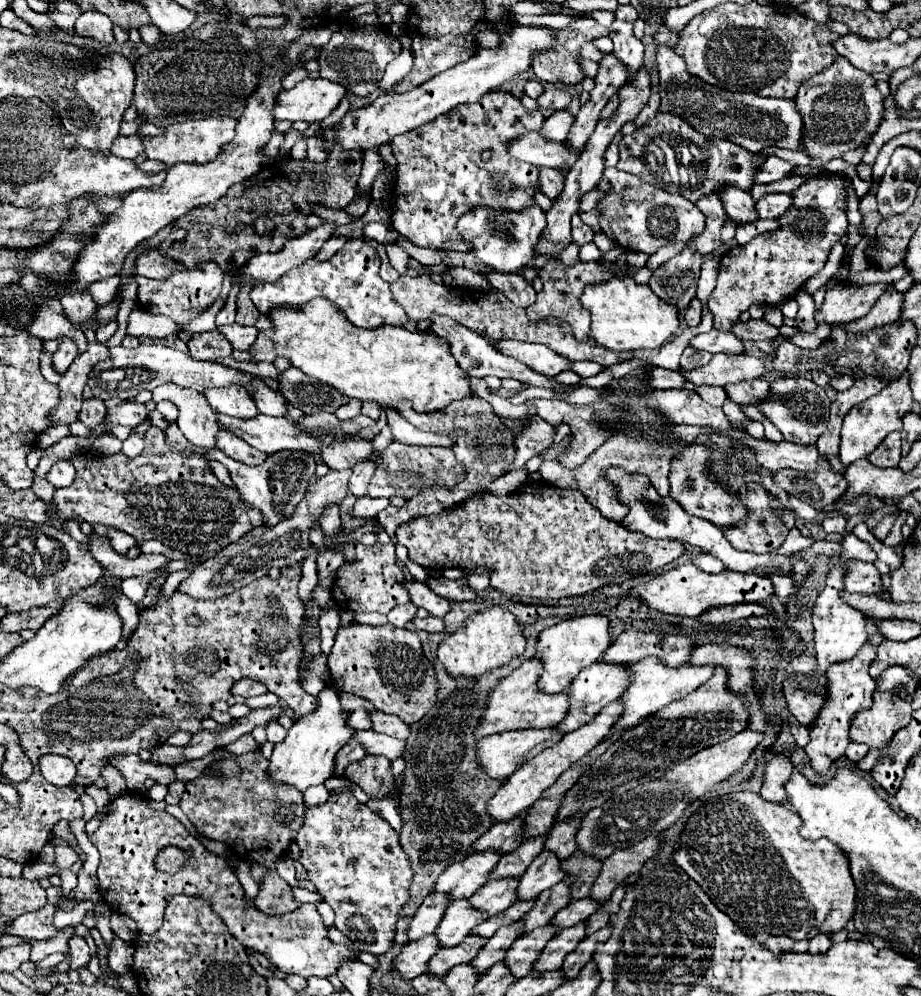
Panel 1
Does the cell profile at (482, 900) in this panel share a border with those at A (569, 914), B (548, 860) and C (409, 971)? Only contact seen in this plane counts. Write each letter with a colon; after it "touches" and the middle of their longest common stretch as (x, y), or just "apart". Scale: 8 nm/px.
A: apart
B: touches (516, 888)
C: apart

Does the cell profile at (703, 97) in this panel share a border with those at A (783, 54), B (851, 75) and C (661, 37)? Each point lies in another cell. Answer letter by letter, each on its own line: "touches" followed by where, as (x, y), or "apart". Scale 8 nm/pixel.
A: touches (721, 87)
B: touches (801, 122)
C: touches (666, 45)

